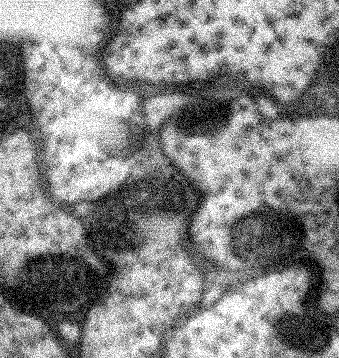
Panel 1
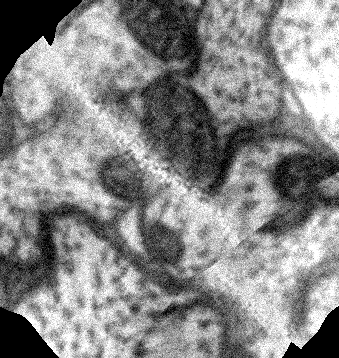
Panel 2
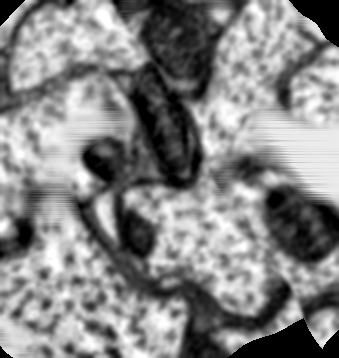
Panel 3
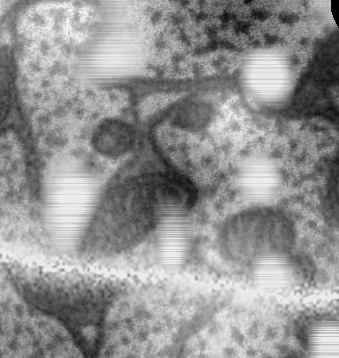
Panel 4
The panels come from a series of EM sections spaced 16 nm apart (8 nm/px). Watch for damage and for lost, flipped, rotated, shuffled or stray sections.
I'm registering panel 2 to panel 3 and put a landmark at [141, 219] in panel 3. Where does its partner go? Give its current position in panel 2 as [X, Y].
[165, 229]

